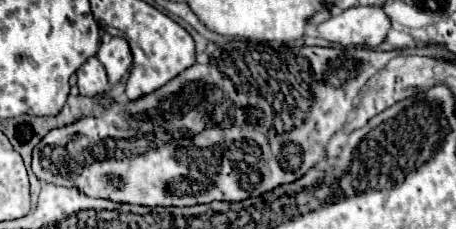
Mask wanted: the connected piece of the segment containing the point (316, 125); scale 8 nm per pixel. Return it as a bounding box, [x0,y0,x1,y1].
[32,39,418,207]

